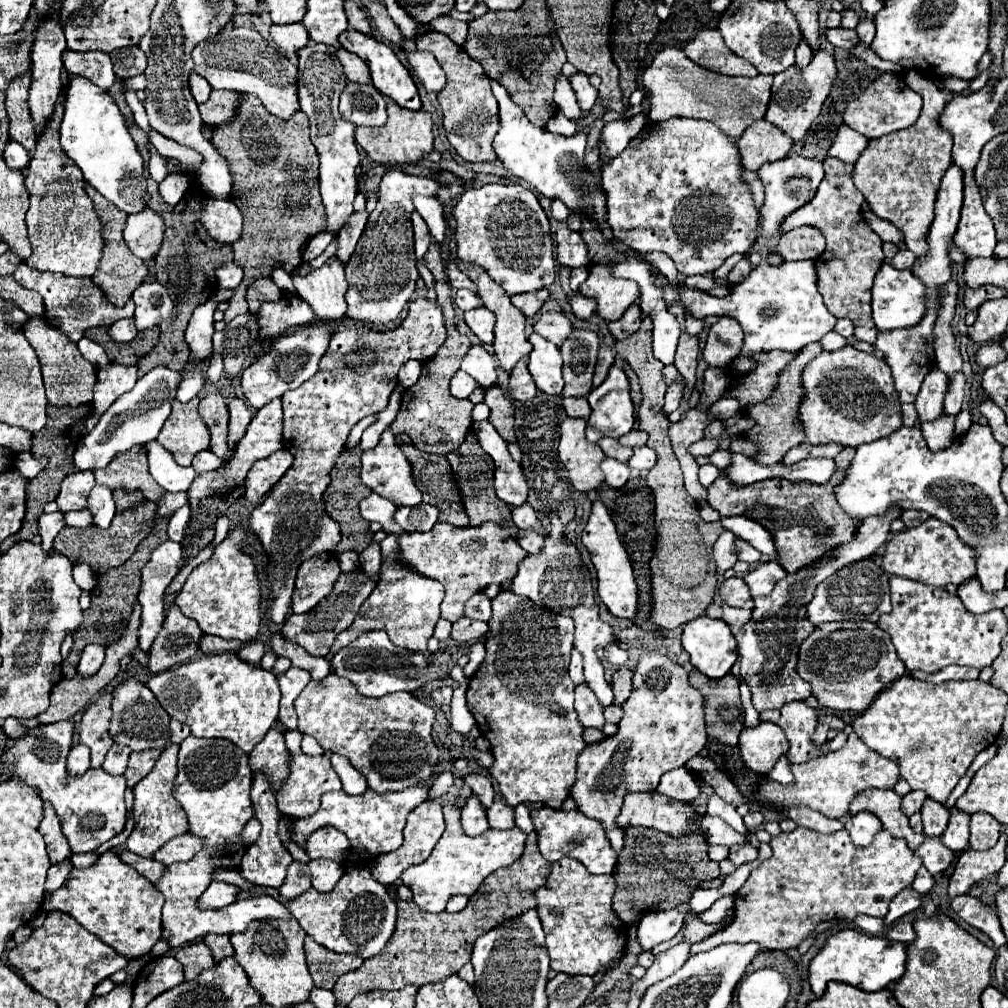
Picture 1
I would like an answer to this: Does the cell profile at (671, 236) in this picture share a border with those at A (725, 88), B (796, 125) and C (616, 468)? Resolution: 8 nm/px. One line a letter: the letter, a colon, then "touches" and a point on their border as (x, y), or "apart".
A: touches (696, 118)
B: apart
C: apart

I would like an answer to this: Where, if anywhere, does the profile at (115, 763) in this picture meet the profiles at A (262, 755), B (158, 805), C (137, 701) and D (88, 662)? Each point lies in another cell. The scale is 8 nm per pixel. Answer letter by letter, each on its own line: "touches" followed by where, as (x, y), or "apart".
A: apart
B: apart
C: touches (123, 744)
D: apart

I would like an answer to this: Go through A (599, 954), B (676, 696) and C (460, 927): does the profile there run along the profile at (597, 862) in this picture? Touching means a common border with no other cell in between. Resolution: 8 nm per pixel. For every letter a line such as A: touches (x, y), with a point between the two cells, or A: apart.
A: touches (581, 863)
B: touches (602, 826)
C: touches (538, 848)

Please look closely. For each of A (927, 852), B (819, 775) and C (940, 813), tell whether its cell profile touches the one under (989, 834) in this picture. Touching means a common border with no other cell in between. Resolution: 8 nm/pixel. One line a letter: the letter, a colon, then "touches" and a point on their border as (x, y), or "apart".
A: apart
B: apart
C: apart

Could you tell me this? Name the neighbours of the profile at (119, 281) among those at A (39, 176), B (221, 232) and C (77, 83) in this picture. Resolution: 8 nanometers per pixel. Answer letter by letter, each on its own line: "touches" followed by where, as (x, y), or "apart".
A: touches (102, 227)
B: apart
C: touches (106, 199)

